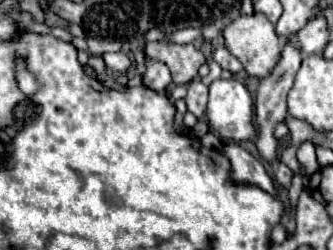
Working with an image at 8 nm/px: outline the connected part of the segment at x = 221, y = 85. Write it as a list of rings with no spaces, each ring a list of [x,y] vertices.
[[[220,78],[210,84],[206,118],[210,130],[224,140],[240,142],[256,136],[252,96],[246,86],[236,78]]]

